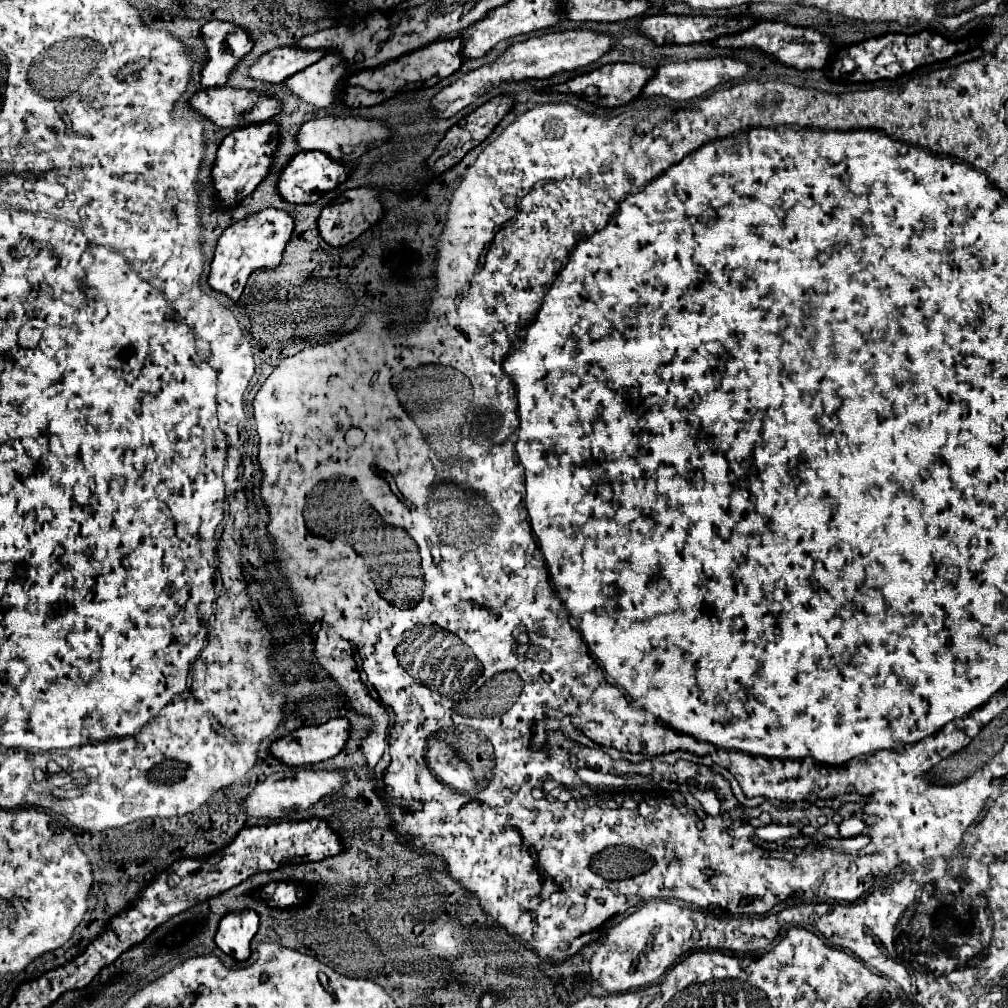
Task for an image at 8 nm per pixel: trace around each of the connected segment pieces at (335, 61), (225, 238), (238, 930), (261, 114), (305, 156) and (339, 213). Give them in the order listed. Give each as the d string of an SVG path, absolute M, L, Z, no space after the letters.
M326 54L322 60L290 76L284 86L294 98L312 104L314 108L328 108L338 98L338 84L346 76L346 66L338 54Z
M274 208L250 214L244 220L226 228L224 234L218 238L218 246L212 260L212 270L208 276L208 286L214 292L222 292L230 300L238 302L248 276L256 268L276 268L280 264L282 250L290 238L292 228L294 228L292 218L286 212L274 210Z
M254 910L228 912L220 920L216 932L216 944L222 952L234 956L236 960L246 960L250 956L250 940L260 926L260 916Z
M220 86L196 92L190 98L190 108L196 110L198 114L202 114L204 118L208 118L210 122L214 122L218 128L232 128L232 130L236 130L238 126L250 126L256 122L266 122L268 118L272 118L274 114L280 112L280 106L272 98L268 98L260 92L220 88Z
M300 152L296 156L292 156L280 176L278 176L278 194L284 202L292 202L292 204L310 204L316 202L320 198L320 194L336 188L340 182L346 180L348 176L348 166L338 164L336 160L330 160L330 156L322 154L322 152Z
M372 188L346 190L342 202L326 206L318 216L318 232L330 246L344 246L382 218L378 192Z

